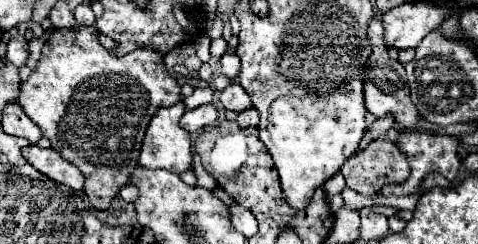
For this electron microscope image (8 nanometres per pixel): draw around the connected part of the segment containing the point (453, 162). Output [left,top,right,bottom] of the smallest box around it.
[382,131,460,197]

